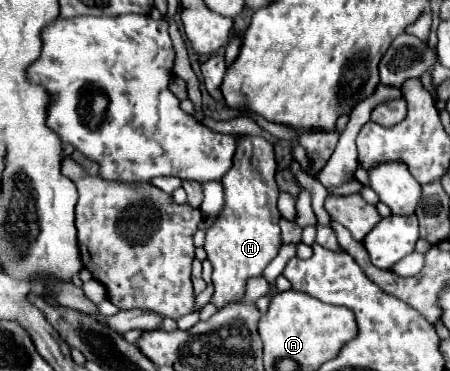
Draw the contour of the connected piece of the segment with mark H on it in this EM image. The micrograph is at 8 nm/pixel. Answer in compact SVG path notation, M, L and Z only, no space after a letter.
M240 136L234 154L234 164L222 178L224 208L216 216L214 224L206 230L204 240L204 250L214 266L212 282L216 292L210 302L218 308L240 300L246 290L246 280L250 276L260 276L282 246L278 226L280 212L276 208L278 186L274 174L274 146L270 142L262 142L258 146L256 142L252 142L250 136Z

